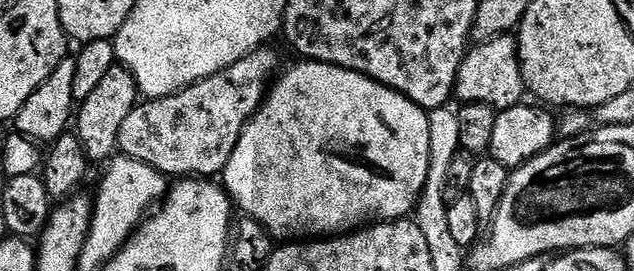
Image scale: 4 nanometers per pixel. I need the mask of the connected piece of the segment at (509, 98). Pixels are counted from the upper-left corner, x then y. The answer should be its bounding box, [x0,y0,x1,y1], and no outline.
[455,34,526,112]

